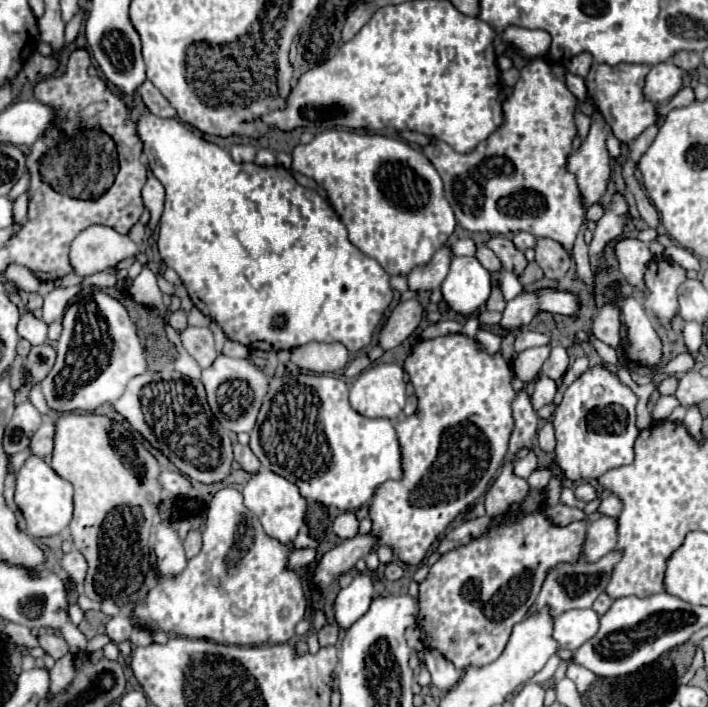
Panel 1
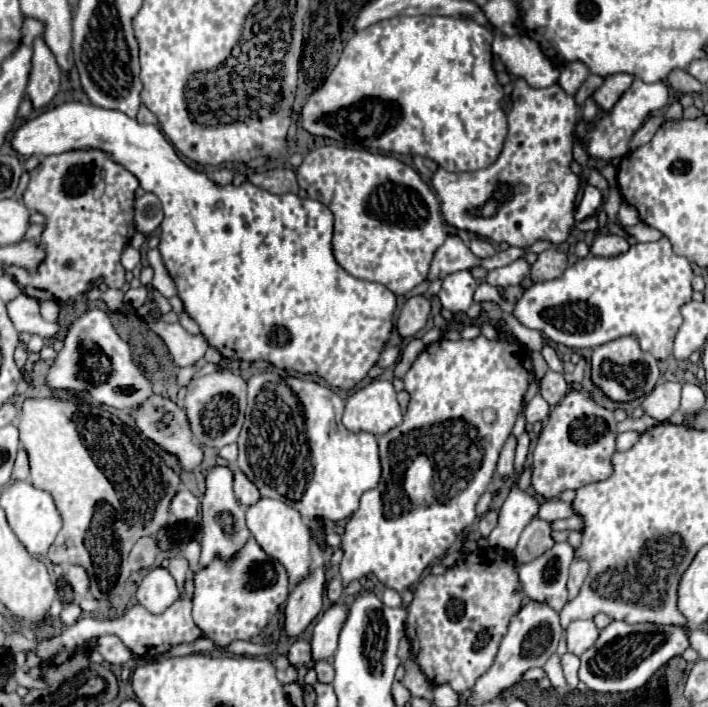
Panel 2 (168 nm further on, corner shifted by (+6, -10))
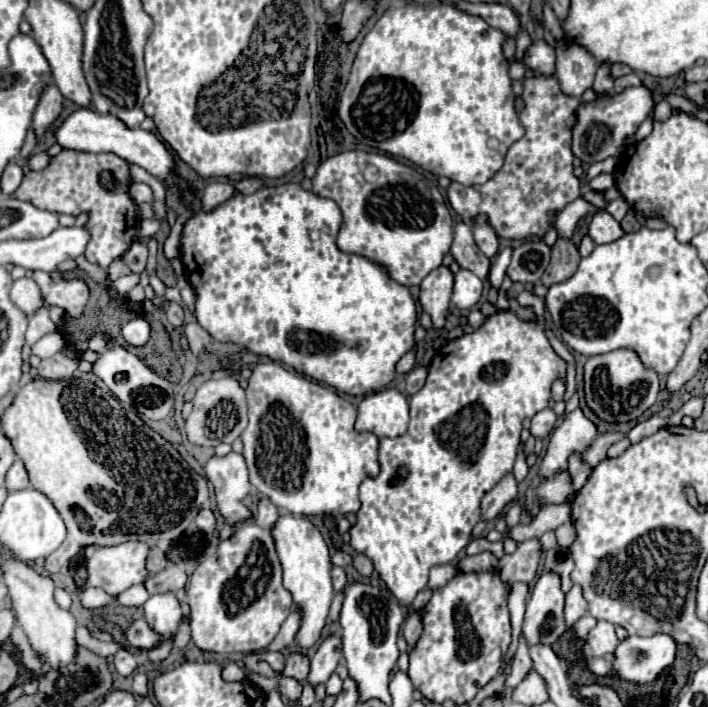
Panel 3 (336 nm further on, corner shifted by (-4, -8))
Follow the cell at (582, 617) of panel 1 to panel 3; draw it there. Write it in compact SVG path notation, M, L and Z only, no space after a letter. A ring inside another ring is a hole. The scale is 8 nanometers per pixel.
M598 621L598 625L590 631L586 645L590 647L594 657L604 657L608 653L612 653L618 645L618 637L616 637L616 629L612 623L608 621Z

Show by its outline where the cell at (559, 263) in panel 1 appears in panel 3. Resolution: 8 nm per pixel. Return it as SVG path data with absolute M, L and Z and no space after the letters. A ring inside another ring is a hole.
M558 237L558 241L552 247L552 261L542 277L542 283L550 287L568 281L576 273L578 263L580 263L580 253L578 247L572 243L572 239Z

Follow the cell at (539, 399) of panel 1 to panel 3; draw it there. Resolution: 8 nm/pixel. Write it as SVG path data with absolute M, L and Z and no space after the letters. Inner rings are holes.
M548 407L548 409L544 409L544 411L540 411L540 413L536 413L534 417L532 417L532 423L530 423L530 433L532 433L532 437L536 437L536 439L544 439L544 437L548 437L550 433L552 433L552 429L554 429L554 425L556 425L556 413Z

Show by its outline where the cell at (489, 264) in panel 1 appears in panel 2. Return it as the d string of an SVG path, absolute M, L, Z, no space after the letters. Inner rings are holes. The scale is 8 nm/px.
M518 259L514 263L510 263L508 267L500 267L500 269L492 269L488 271L486 283L494 285L494 287L508 287L508 285L518 285L524 275L528 275L530 265L526 263L526 259Z

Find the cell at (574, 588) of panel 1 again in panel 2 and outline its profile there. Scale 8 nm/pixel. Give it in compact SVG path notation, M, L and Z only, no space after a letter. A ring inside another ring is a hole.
M558 542L538 559L520 567L524 593L530 601L548 603L554 611L562 611L568 603L568 567L575 549L567 542Z

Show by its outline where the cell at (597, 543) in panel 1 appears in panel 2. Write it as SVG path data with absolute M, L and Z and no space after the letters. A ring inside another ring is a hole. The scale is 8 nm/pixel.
M574 559L570 565L570 579L568 579L568 597L574 599L588 575L588 563L584 559Z

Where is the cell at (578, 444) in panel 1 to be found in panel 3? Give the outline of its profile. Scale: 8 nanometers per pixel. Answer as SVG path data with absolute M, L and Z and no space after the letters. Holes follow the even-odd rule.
M580 409L570 411L550 437L548 451L542 459L540 479L552 477L558 469L568 467L570 453L582 453L596 437L596 425L584 417Z

